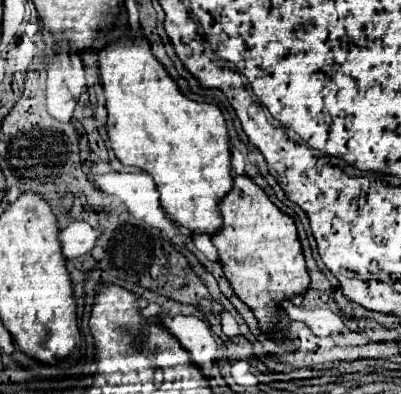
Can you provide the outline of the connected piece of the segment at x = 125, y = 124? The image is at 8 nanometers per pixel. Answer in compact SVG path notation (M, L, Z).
M128 37L124 43L114 43L100 51L100 77L108 109L106 129L116 159L122 165L138 167L152 175L160 193L160 205L172 223L186 227L192 235L206 233L212 237L214 233L218 233L218 229L222 229L218 203L234 187L230 165L230 137L220 109L216 105L196 103L184 97L162 67L162 63L152 55L152 47L144 37Z

